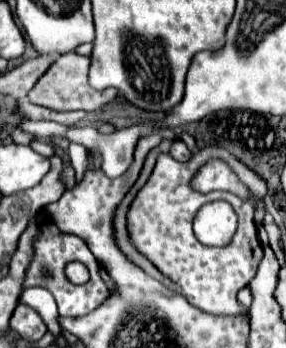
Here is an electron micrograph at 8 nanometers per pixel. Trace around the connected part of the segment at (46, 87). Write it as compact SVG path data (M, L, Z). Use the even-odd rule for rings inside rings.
M65 53L35 83L35 87L29 93L29 101L35 103L35 105L53 109L53 111L77 111L77 109L95 111L95 109L103 107L105 103L109 103L109 101L113 101L117 97L119 91L115 91L115 89L95 91L87 83L87 75L89 75L89 57L87 55L79 55L79 53Z

